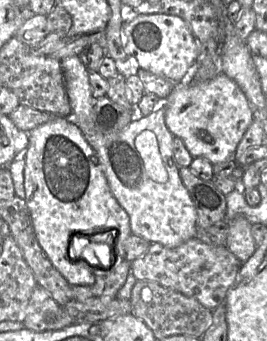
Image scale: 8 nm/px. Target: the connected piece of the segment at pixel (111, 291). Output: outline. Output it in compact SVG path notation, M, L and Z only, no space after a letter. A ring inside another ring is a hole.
M112 254L112 266L103 270L98 267L93 268L96 274L96 280L92 287L94 296L100 299L112 299L117 297L118 291L124 285L128 274L130 273L131 262L126 259L119 263L116 261L116 255Z

